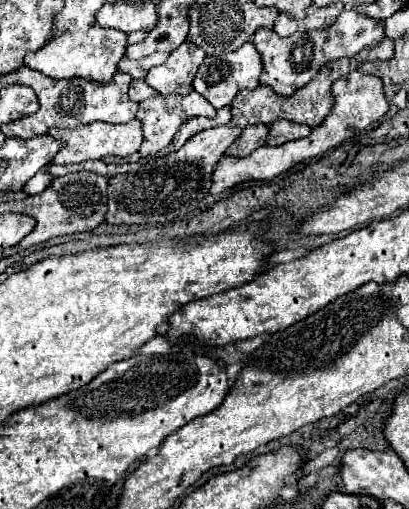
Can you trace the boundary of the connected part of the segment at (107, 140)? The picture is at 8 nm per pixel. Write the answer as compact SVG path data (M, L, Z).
M132 119L124 125L112 125L112 123L88 123L76 129L50 129L48 135L58 137L66 143L66 147L54 157L54 163L82 163L88 159L102 159L106 155L132 155L142 145L142 121Z

